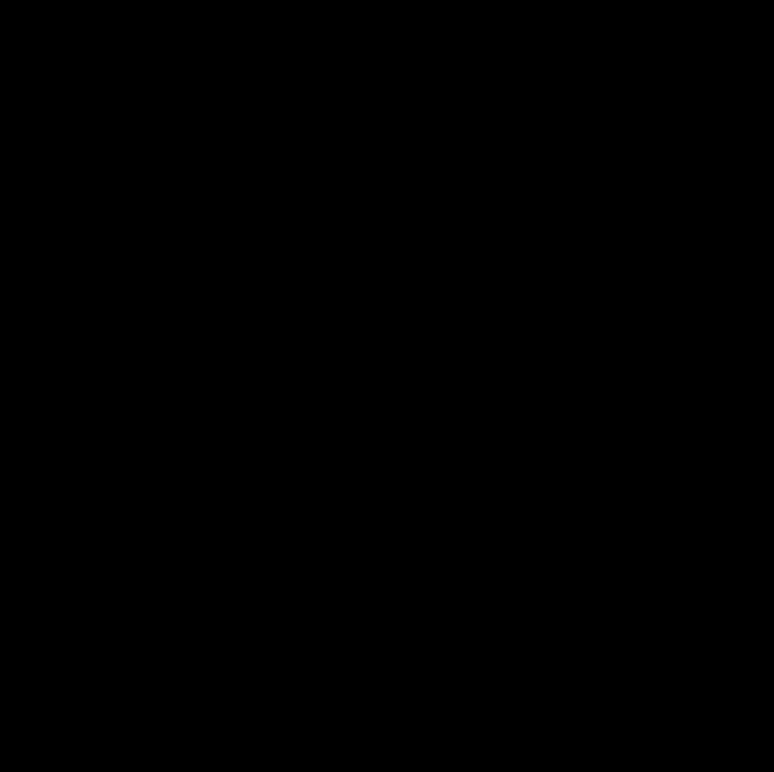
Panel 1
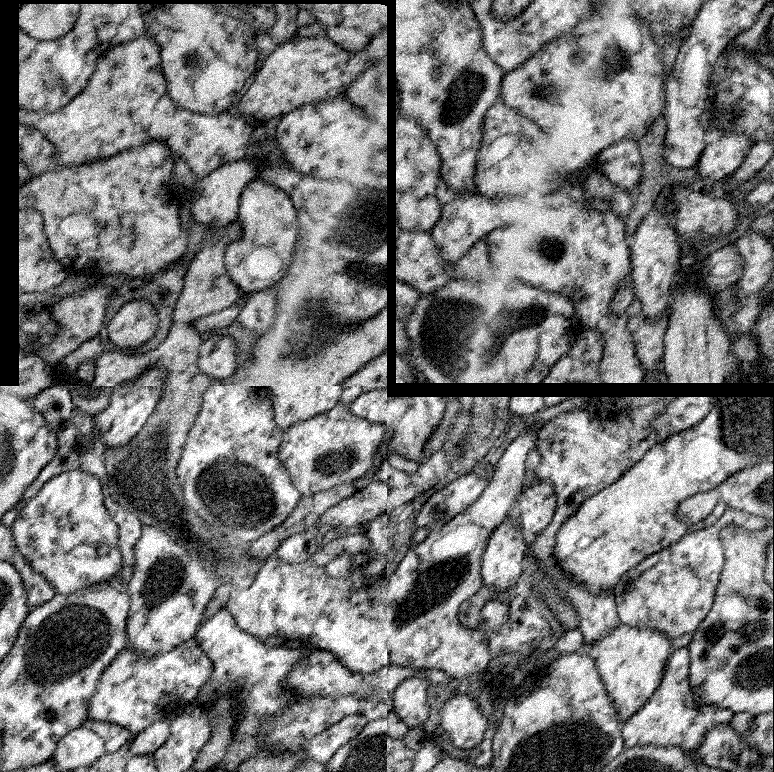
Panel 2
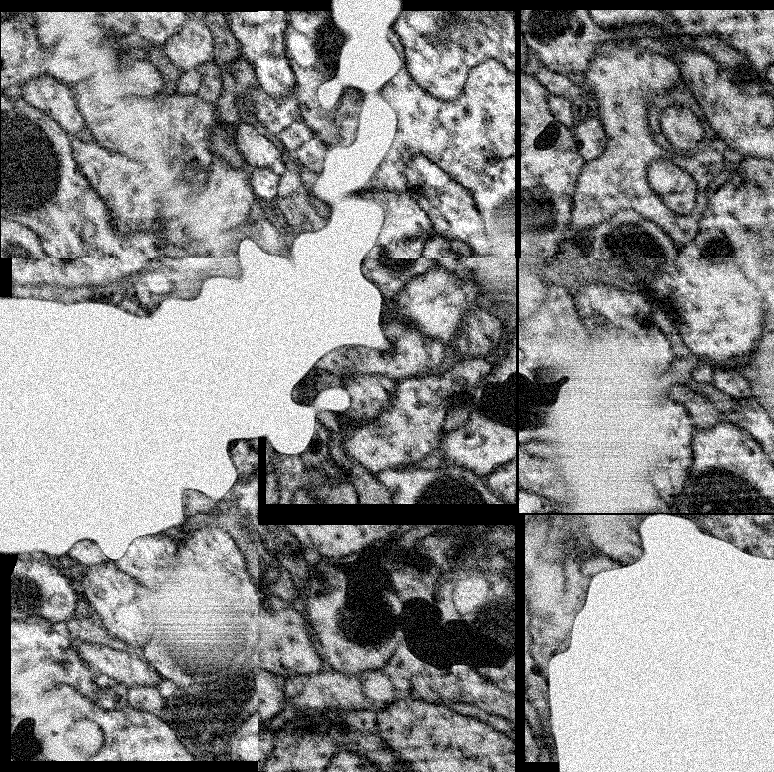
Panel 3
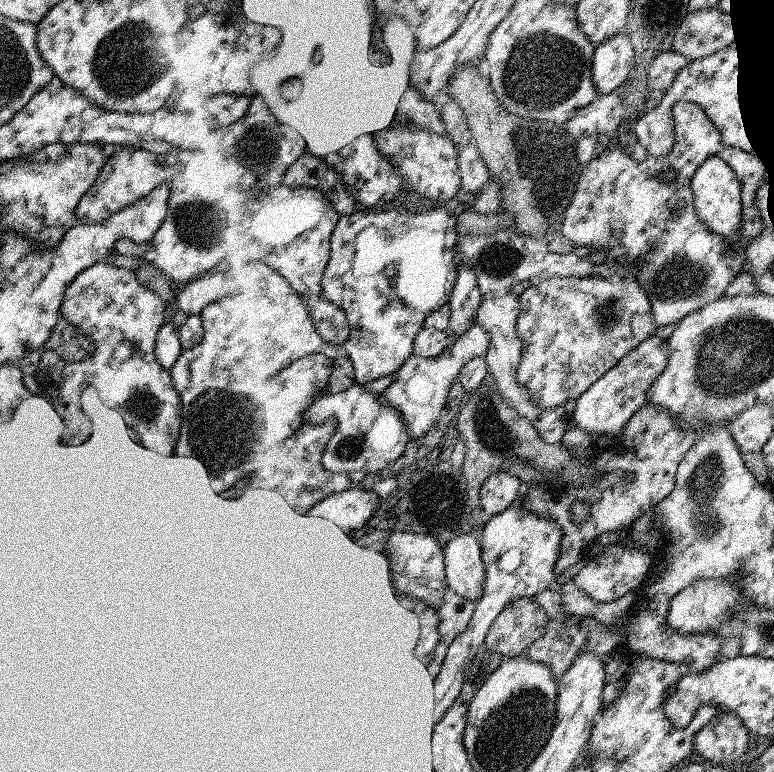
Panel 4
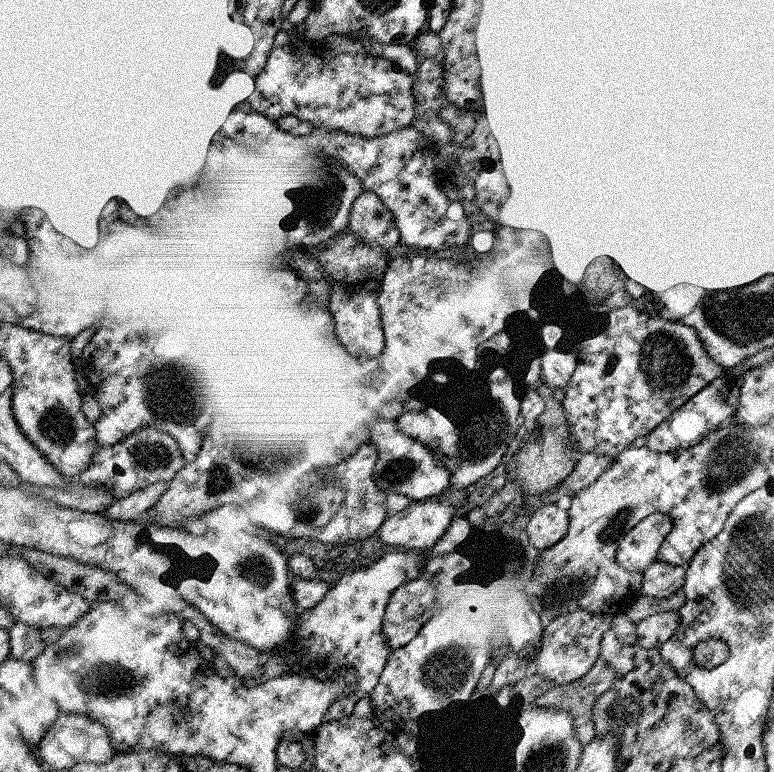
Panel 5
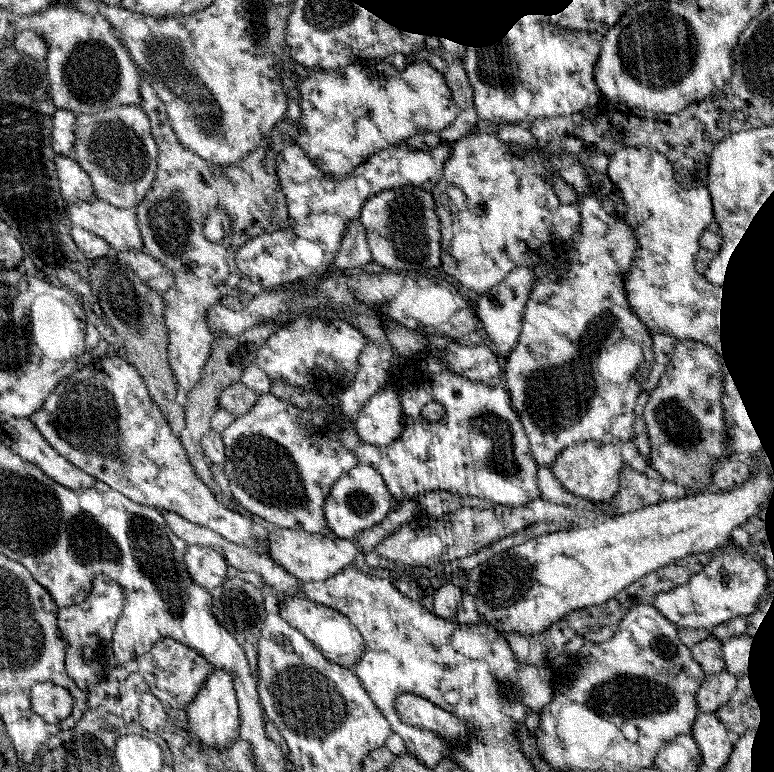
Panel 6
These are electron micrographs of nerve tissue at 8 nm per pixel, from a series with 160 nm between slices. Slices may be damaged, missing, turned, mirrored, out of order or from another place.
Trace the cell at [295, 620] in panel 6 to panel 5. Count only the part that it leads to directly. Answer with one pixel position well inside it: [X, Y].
[412, 604]

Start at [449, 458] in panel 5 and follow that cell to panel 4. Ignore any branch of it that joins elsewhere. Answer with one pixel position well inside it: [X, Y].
[422, 389]

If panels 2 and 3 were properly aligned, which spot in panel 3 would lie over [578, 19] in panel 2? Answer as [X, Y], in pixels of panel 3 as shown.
[612, 199]

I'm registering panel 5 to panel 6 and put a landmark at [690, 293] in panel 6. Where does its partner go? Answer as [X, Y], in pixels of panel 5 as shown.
[33, 293]

